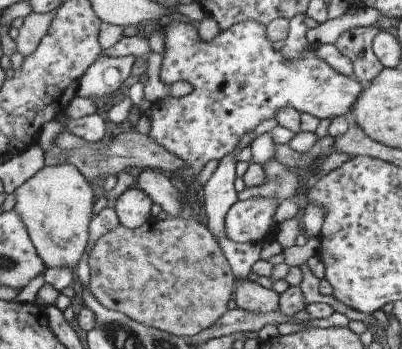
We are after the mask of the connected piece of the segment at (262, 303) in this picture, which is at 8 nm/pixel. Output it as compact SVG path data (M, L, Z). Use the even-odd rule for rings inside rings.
M247 278L238 279L238 281L233 281L233 283L236 285L236 289L234 289L234 303L236 304L236 308L262 314L276 312L278 310L279 295L272 291L272 289L260 287L258 283L252 283Z

